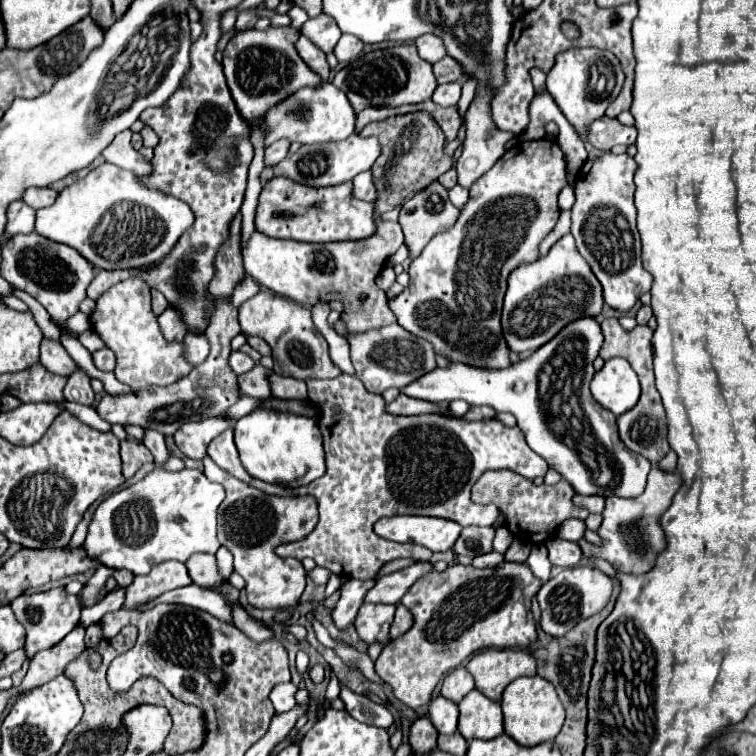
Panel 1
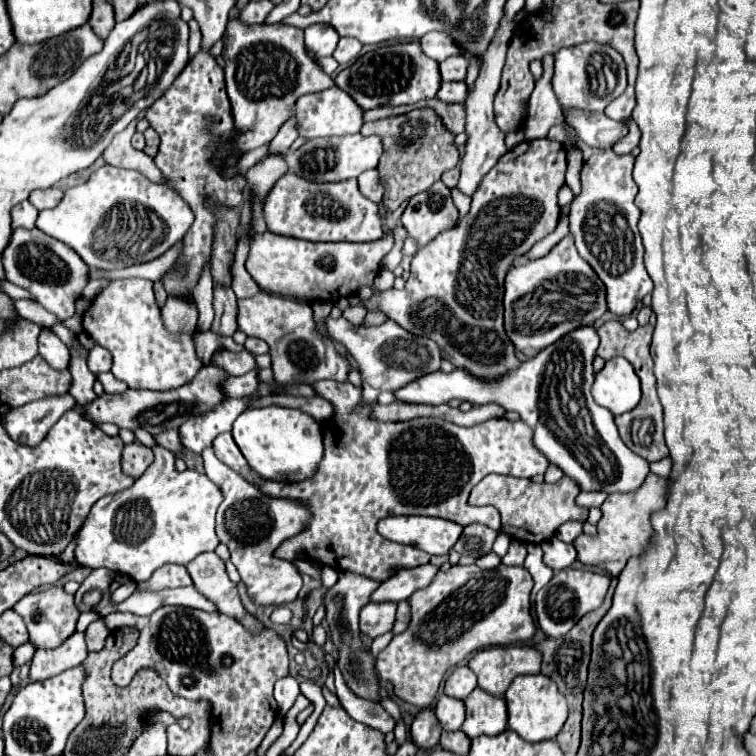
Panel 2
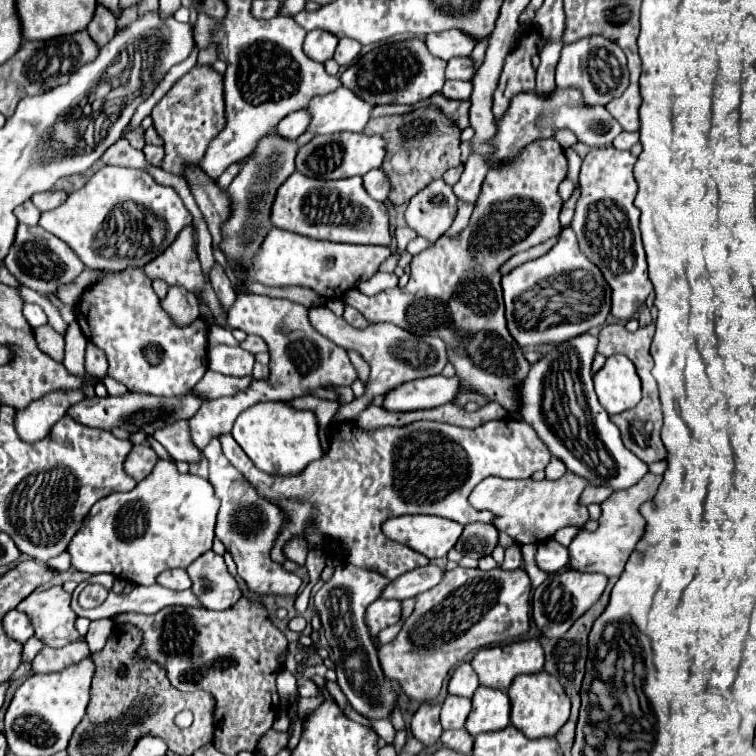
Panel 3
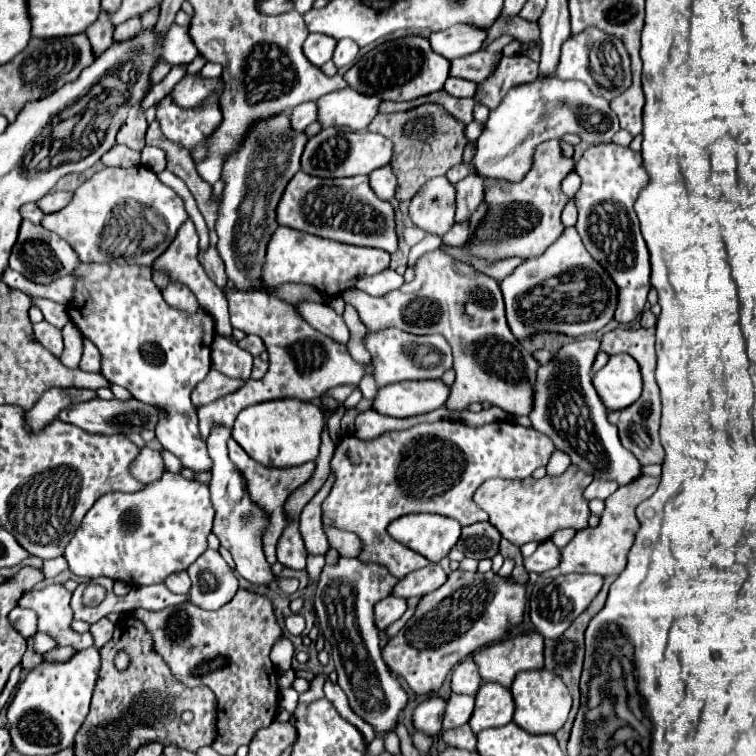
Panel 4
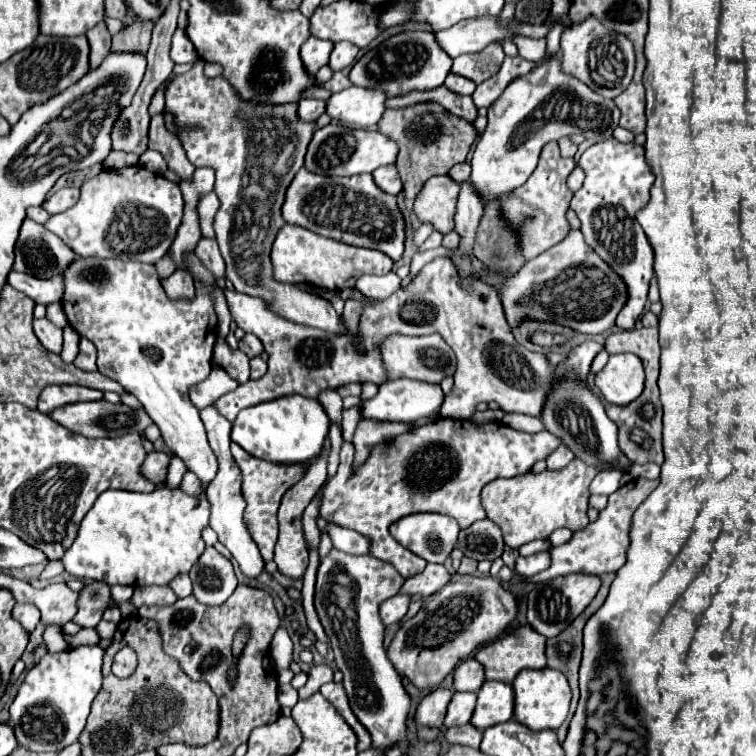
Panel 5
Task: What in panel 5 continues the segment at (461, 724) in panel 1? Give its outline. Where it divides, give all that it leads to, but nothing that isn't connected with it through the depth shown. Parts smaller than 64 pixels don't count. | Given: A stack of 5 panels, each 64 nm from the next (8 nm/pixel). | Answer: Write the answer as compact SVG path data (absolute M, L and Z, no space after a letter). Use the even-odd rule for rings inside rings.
M484 682L478 692L476 710L470 724L474 728L486 730L488 726L502 724L514 716L514 692L510 684Z

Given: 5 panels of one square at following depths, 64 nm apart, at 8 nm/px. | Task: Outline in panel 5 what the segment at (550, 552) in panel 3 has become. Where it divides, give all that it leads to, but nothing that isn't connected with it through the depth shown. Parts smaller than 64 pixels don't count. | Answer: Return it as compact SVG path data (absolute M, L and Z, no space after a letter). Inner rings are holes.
M544 550L544 552L536 552L532 556L526 556L526 558L520 556L516 560L516 572L522 576L534 576L534 574L546 570L550 564L552 564L550 550Z

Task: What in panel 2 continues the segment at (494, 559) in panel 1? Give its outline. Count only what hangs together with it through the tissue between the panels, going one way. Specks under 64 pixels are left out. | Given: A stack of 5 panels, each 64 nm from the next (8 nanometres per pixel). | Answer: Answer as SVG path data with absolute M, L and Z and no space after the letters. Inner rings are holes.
M490 552L488 556L478 558L478 560L476 560L476 566L482 568L482 570L490 570L490 568L496 568L496 566L500 564L500 560L502 560L502 558L500 558L496 552Z

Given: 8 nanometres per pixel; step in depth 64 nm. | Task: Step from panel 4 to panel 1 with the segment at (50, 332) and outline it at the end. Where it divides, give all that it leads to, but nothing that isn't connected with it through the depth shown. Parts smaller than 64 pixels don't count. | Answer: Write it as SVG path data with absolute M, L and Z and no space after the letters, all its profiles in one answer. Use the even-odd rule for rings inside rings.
M42 340L40 364L44 364L44 368L48 372L58 374L58 376L72 376L78 370L78 366L68 356L64 346L60 342L52 342L52 340Z

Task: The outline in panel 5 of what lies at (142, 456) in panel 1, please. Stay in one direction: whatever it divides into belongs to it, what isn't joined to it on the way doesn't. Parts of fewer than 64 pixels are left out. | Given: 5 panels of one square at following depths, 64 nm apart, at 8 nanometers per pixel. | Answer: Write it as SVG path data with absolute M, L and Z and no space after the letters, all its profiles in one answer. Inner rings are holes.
M150 452L140 466L140 472L152 484L162 484L166 480L168 462L170 462L170 456L166 452Z

